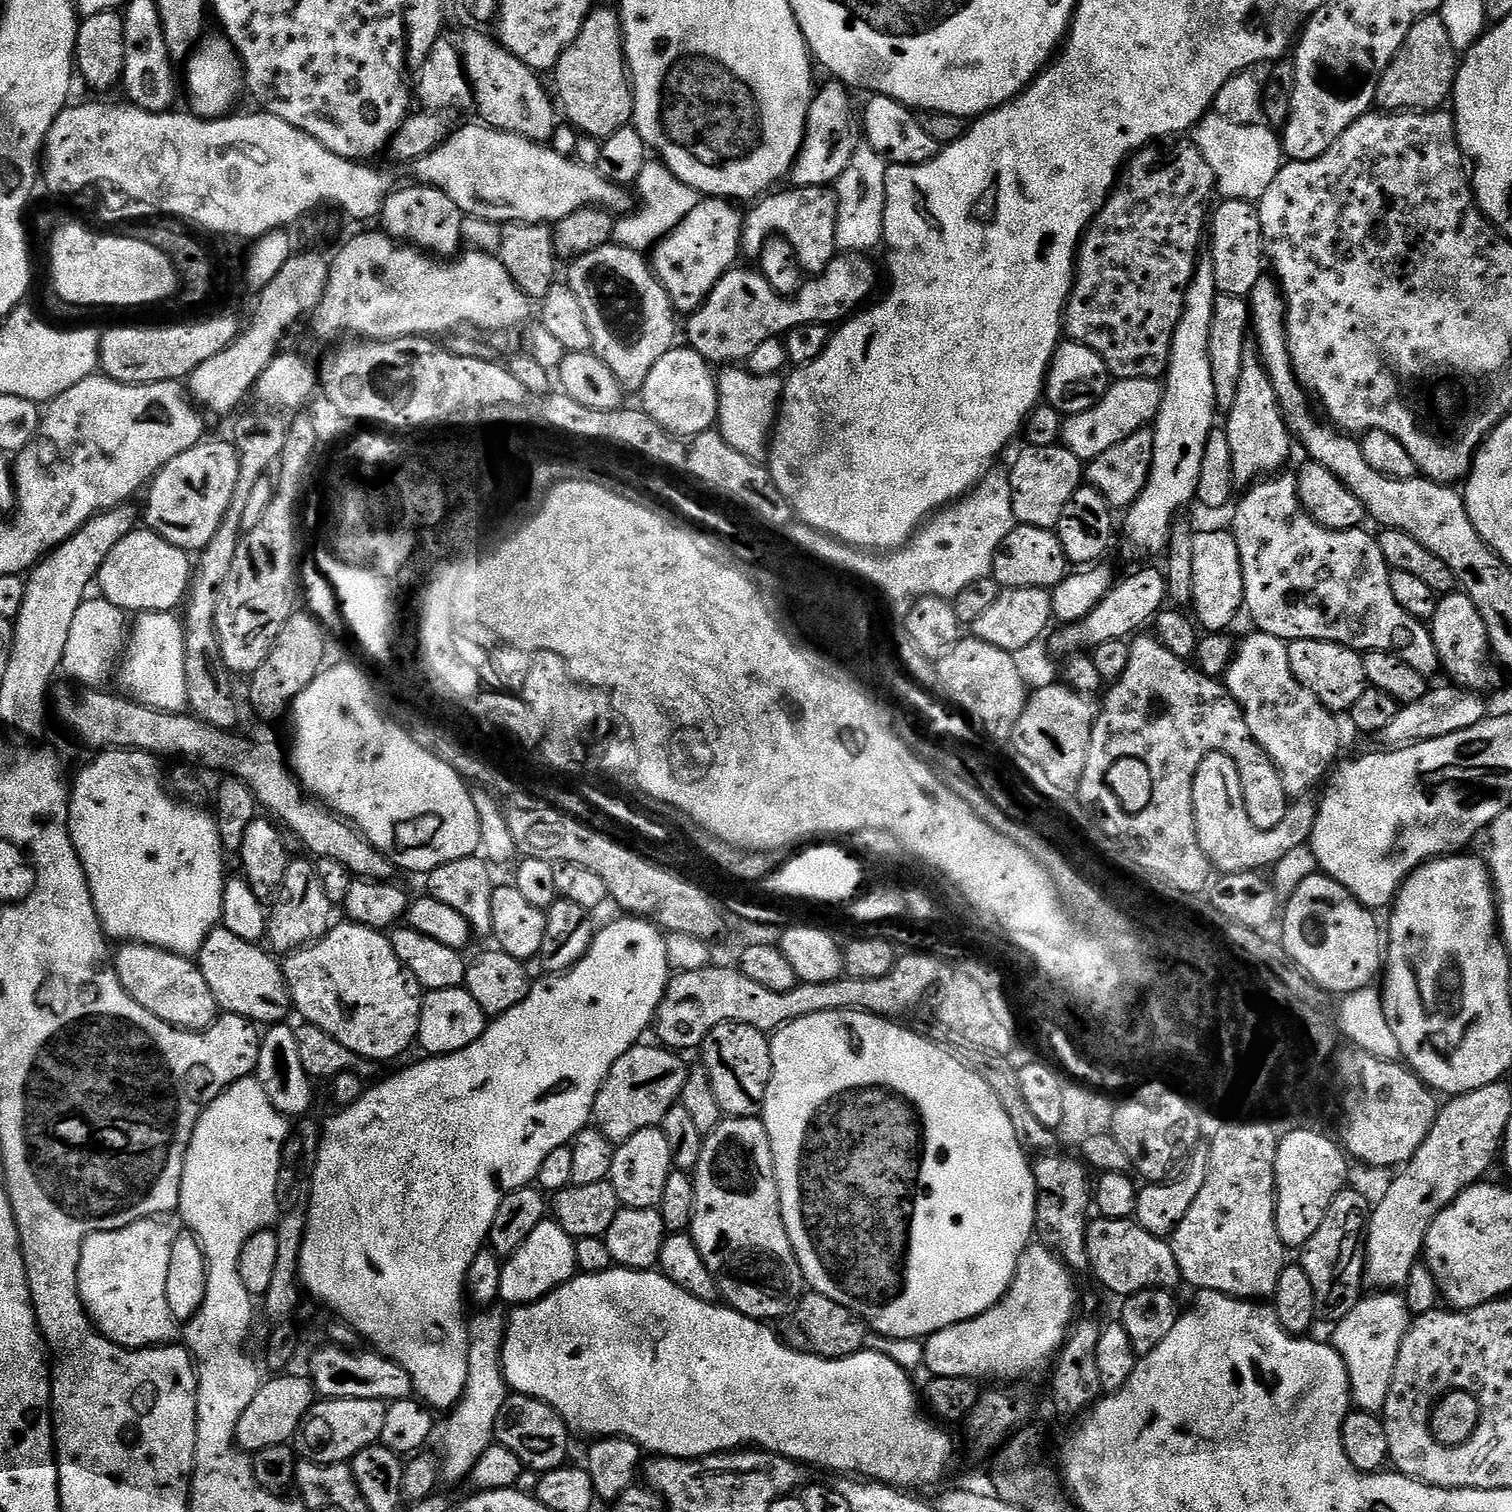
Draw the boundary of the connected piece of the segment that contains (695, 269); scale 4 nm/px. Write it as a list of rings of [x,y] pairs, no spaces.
[[[702,198],[698,202],[698,206],[694,206],[694,210],[690,210],[690,214],[686,214],[677,226],[668,236],[664,237],[655,248],[650,252],[650,263],[652,265],[652,271],[655,272],[657,278],[660,279],[660,284],[666,290],[668,297],[672,299],[672,306],[680,314],[691,314],[696,311],[700,306],[701,300],[708,295],[708,292],[727,274],[729,268],[733,267],[737,263],[736,256],[741,255],[740,250],[740,229],[744,227],[744,216],[742,212],[739,212],[737,205],[733,201],[727,198]]]

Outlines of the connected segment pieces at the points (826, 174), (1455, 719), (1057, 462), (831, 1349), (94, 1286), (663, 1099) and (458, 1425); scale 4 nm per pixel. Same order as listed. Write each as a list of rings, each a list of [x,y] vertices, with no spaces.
[[[835,78],[827,82],[829,84],[821,88],[819,85],[812,97],[804,141],[790,173],[791,179],[798,182],[801,188],[828,188],[835,185],[846,166],[850,166],[857,149],[862,146],[862,120],[858,115],[858,104],[856,108],[852,101],[853,93],[848,85]]]
[[[1429,687],[1418,702],[1410,702],[1403,705],[1397,716],[1386,725],[1386,730],[1378,733],[1385,749],[1403,748],[1406,744],[1415,744],[1418,740],[1433,740],[1442,738],[1446,734],[1458,734],[1458,730],[1470,730],[1478,722],[1482,722],[1489,715],[1490,709],[1483,695],[1479,692],[1471,692],[1469,688]]]
[[[1060,444],[1024,446],[1016,461],[1010,464],[1008,477],[1016,523],[1055,529],[1062,518],[1062,510],[1066,510],[1066,502],[1070,502],[1082,486],[1082,462]]]
[[[814,1291],[801,1296],[796,1307],[778,1324],[778,1335],[788,1347],[827,1360],[841,1360],[853,1356],[864,1348],[864,1340],[869,1334],[868,1325],[856,1313]]]
[[[168,1218],[139,1220],[122,1230],[90,1232],[80,1245],[78,1262],[78,1290],[97,1332],[123,1348],[154,1348],[173,1343],[181,1335],[181,1321],[171,1313],[166,1298],[166,1280],[169,1273],[171,1246],[178,1233],[177,1226]]]
[[[637,1044],[614,1062],[592,1111],[595,1127],[613,1145],[619,1146],[622,1141],[638,1134],[638,1130],[663,1125],[666,1114],[679,1101],[682,1086],[686,1086],[689,1065],[684,1064],[680,1056],[683,1055],[671,1048]]]
[[[492,1306],[480,1310],[476,1317],[468,1320],[468,1357],[466,1358],[466,1390],[456,1407],[447,1413],[444,1421],[432,1429],[428,1444],[439,1457],[440,1471],[445,1481],[456,1484],[471,1477],[475,1464],[482,1454],[494,1444],[498,1413],[508,1401],[510,1389],[504,1377],[504,1367],[500,1361],[504,1332],[508,1328],[505,1313]]]

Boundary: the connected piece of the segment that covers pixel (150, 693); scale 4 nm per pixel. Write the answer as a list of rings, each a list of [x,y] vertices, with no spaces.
[[[141,612],[135,617],[132,637],[120,664],[120,684],[131,699],[162,712],[183,713],[188,705],[188,679],[186,678],[186,658],[184,657],[184,626],[181,617],[171,612]]]

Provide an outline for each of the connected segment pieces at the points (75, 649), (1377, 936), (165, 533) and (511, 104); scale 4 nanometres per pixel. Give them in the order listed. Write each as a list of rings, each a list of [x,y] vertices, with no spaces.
[[[101,596],[86,598],[74,614],[63,650],[61,671],[92,690],[105,689],[118,664],[128,636],[128,616],[123,609]]]
[[[1317,874],[1306,878],[1290,893],[1282,908],[1284,920],[1284,936],[1282,943],[1292,959],[1293,965],[1308,977],[1317,989],[1325,988],[1328,992],[1337,992],[1337,997],[1343,998],[1350,992],[1357,992],[1369,987],[1372,980],[1381,975],[1386,964],[1386,936],[1382,924],[1376,921],[1377,913],[1358,902],[1334,878]]]
[[[210,440],[178,454],[178,458],[152,477],[146,488],[148,501],[144,504],[144,512],[142,508],[143,523],[151,531],[189,554],[199,553],[208,545],[210,538],[214,538],[238,486],[240,455],[236,452],[235,443]]]
[[[468,32],[462,43],[464,72],[472,84],[472,99],[475,111],[480,111],[479,119],[490,128],[514,132],[528,140],[551,141],[556,132],[558,108],[550,92],[548,97],[540,81],[543,79],[533,68],[526,66],[526,62],[514,58],[510,50],[500,45],[499,39],[489,36],[484,32]]]

